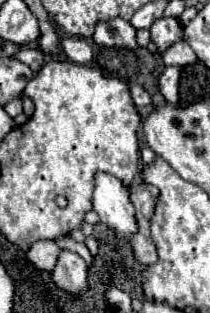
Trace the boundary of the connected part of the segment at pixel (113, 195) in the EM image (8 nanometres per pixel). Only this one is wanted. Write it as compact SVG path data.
M94 174L92 204L100 220L106 222L118 238L126 238L128 234L136 232L134 206L128 200L128 188L112 174Z

